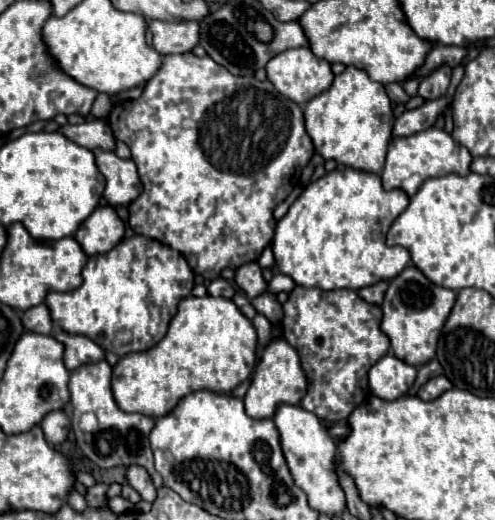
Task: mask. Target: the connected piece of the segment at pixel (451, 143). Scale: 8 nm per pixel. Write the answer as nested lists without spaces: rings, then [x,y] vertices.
[[[430,127],[430,129],[424,129],[410,137],[394,137],[390,141],[386,165],[380,173],[380,177],[382,177],[382,185],[386,189],[402,189],[412,197],[428,177],[442,177],[442,175],[450,175],[450,173],[468,175],[470,163],[472,163],[472,155],[464,145],[456,143],[444,129]]]

